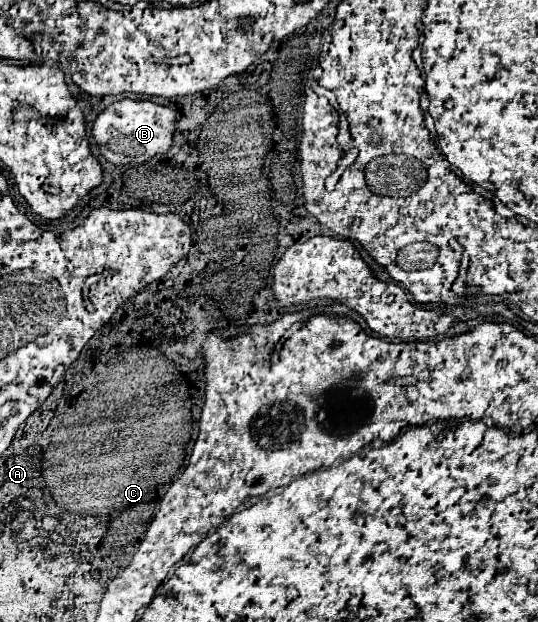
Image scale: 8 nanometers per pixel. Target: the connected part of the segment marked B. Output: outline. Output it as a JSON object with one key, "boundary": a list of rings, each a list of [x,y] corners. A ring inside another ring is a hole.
{"boundary":[[[122,99],[106,107],[92,123],[92,137],[100,149],[100,155],[114,165],[140,165],[146,159],[166,153],[174,135],[174,111],[144,99]],[[110,119],[112,127],[106,127]]]}

